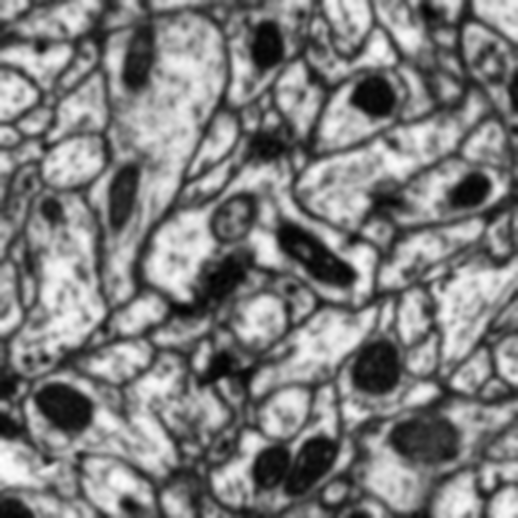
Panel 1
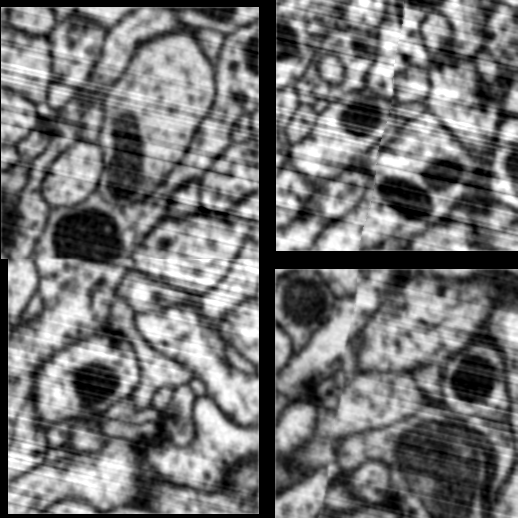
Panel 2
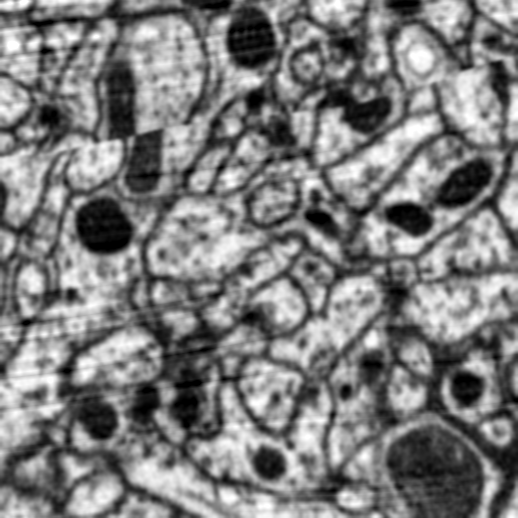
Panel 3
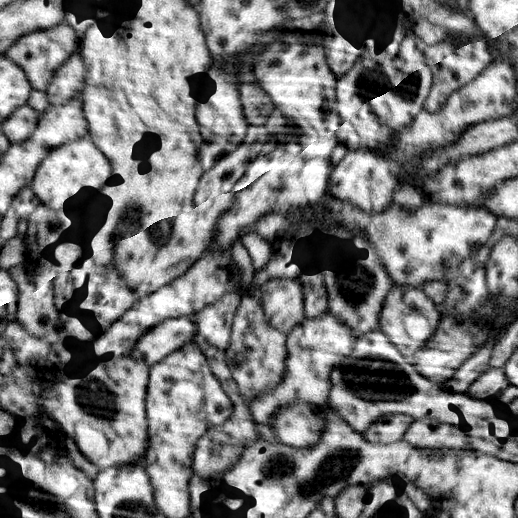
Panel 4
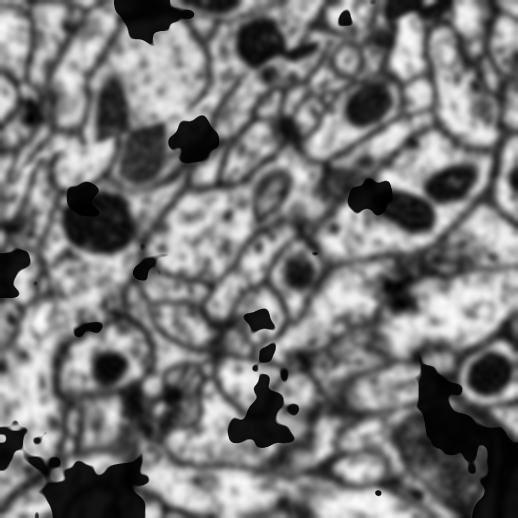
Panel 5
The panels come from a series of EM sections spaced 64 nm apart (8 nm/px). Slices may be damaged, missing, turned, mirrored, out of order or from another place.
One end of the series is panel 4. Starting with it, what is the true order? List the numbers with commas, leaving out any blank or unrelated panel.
4, 1, 3, 5, 2

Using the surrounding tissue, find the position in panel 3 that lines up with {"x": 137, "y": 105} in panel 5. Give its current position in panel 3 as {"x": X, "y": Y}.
{"x": 140, "y": 107}

